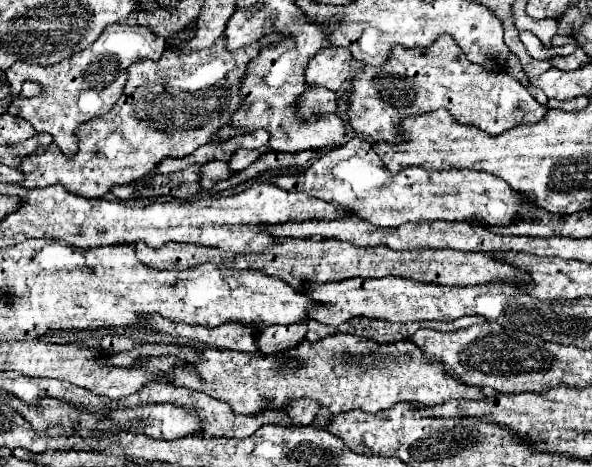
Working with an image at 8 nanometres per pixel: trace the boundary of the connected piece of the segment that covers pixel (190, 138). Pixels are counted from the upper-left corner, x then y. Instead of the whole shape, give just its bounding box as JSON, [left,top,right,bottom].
[20,35,282,197]

